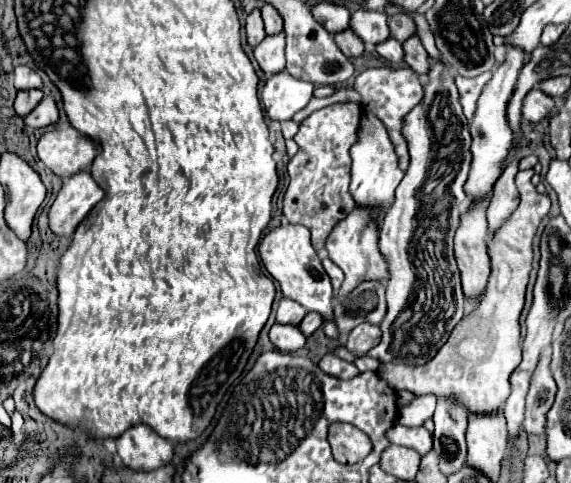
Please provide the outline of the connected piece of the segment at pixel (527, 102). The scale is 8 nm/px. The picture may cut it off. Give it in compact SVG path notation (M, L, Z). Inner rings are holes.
M534 87L522 103L522 117L536 123L542 121L550 111L554 111L554 99L544 95L544 91L540 91L538 87Z

